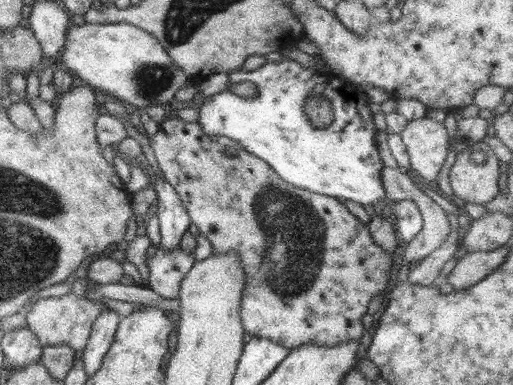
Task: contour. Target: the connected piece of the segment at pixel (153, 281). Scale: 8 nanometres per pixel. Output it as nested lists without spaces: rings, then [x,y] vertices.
[[[156,247],[155,254],[148,259],[148,288],[162,298],[177,299],[181,282],[195,262],[194,256],[181,248],[167,251]]]

